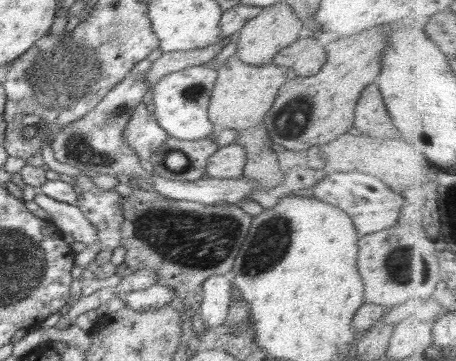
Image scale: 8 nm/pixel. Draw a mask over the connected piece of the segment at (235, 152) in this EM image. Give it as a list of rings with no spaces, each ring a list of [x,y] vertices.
[[[236,142],[219,147],[209,158],[206,166],[207,177],[237,178],[243,175],[246,163],[245,149]]]

